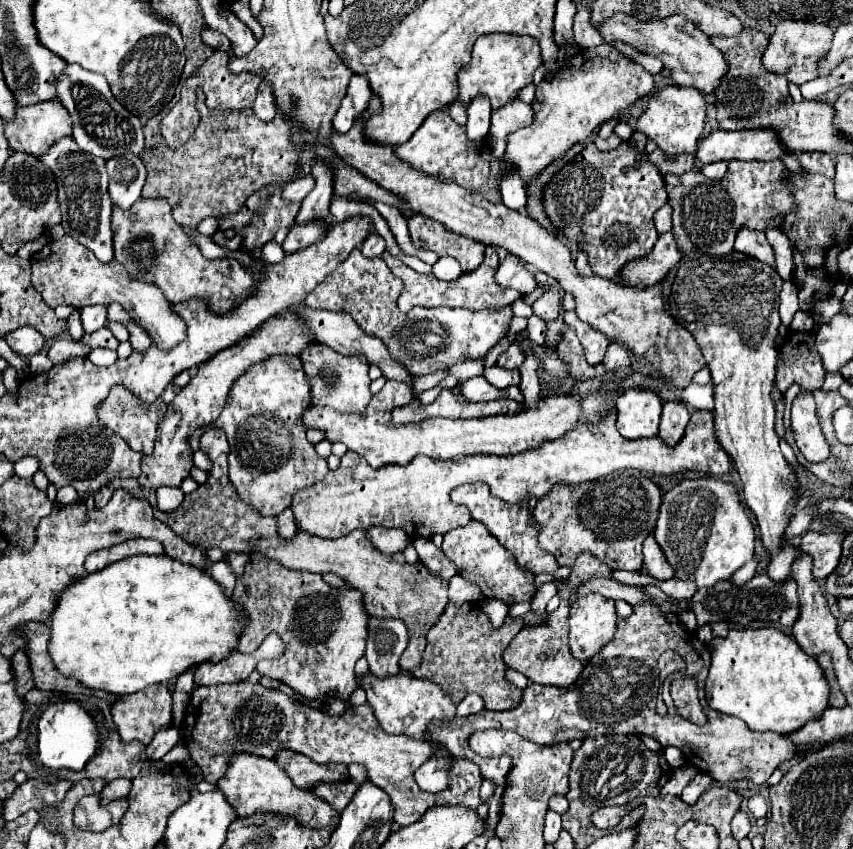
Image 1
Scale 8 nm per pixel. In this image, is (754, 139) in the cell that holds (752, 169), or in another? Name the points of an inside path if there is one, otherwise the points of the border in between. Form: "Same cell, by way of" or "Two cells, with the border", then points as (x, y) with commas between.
Two cells, with the border (728, 162), (731, 160), (769, 161), (780, 158), (785, 163), (785, 166), (787, 166), (787, 168), (792, 173)

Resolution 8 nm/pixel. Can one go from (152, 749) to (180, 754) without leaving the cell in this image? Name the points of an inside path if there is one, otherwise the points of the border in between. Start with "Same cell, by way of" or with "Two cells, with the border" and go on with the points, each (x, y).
Two cells, with the border (161, 759), (171, 748), (183, 742)

